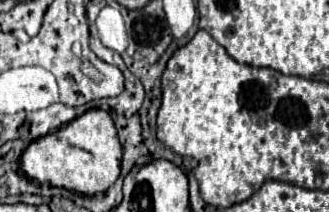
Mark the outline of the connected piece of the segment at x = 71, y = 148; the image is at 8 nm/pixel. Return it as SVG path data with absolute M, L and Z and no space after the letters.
M93 108L77 116L57 132L33 140L21 154L21 168L29 178L41 184L61 186L79 194L93 196L105 192L119 178L121 154L123 148L111 114Z

